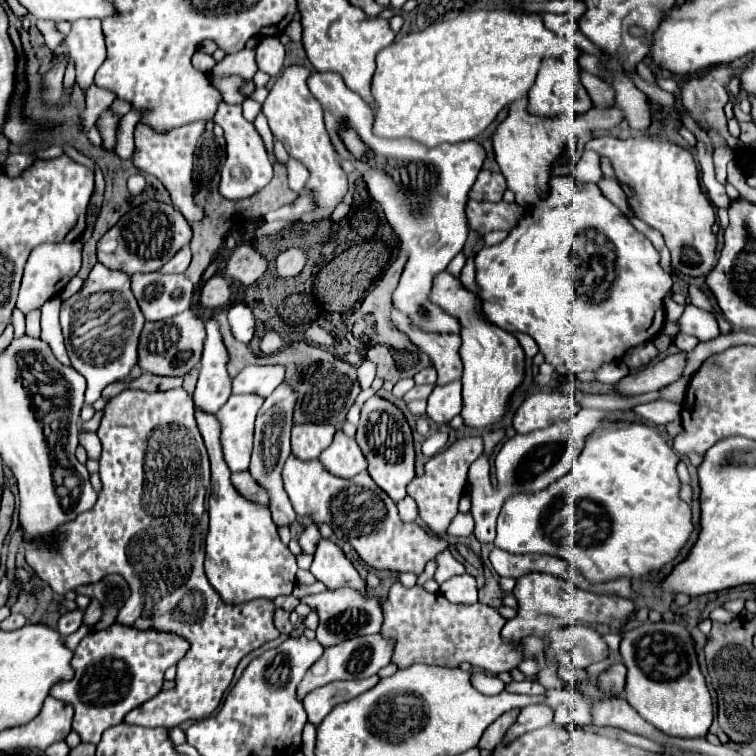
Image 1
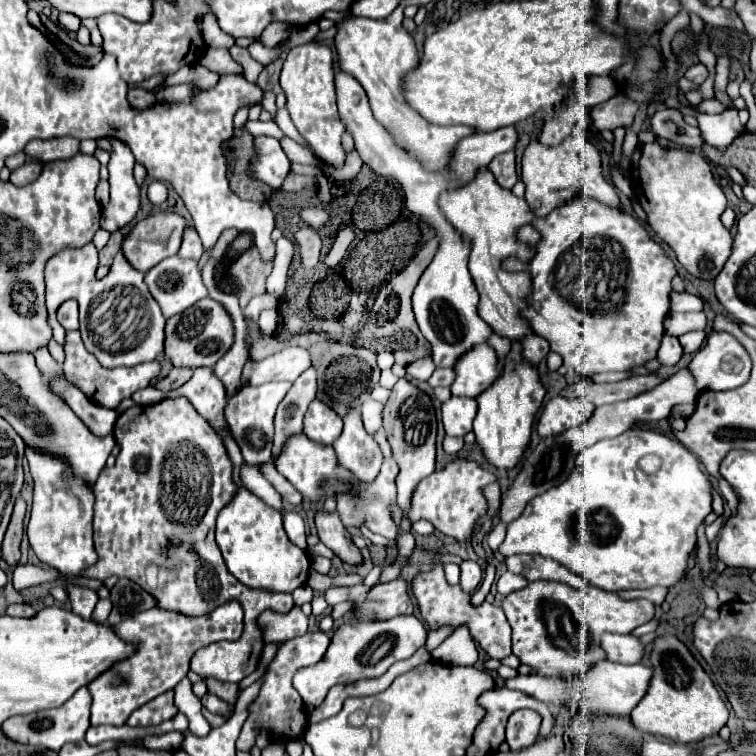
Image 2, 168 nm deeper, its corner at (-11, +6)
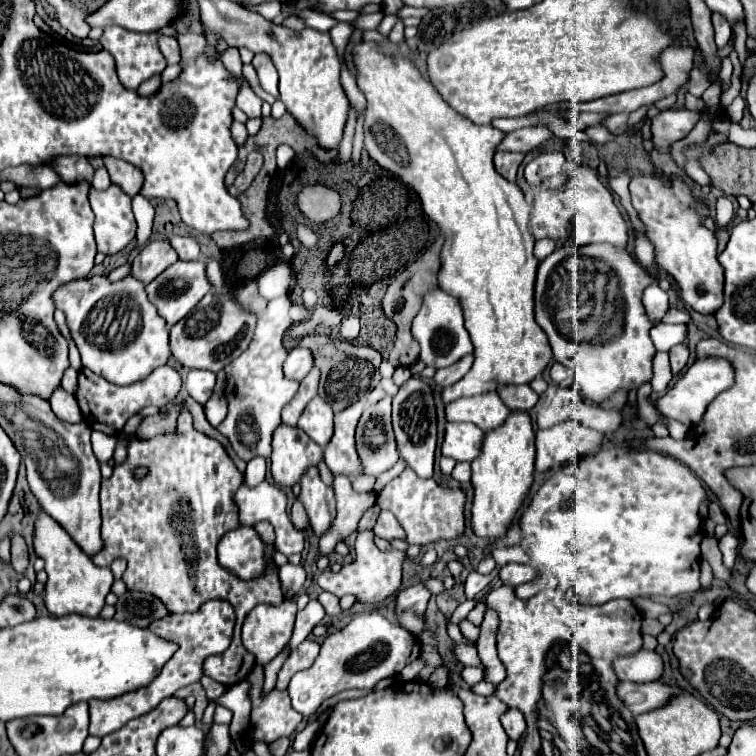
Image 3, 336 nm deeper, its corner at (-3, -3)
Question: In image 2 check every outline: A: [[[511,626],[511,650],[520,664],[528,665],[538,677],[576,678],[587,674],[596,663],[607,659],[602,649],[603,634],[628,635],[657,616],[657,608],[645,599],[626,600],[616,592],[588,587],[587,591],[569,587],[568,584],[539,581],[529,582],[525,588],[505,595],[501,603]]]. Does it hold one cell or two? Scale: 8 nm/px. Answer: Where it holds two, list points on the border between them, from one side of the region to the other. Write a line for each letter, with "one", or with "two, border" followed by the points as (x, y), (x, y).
A: one

